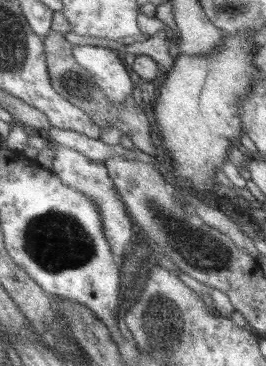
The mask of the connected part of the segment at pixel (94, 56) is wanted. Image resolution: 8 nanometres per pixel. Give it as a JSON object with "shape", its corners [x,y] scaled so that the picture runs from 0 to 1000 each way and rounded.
{"shape":[[[271,123],[267,148],[357,216],[414,279],[462,281],[470,265],[496,260],[508,232],[500,216],[417,131],[350,123]]]}

